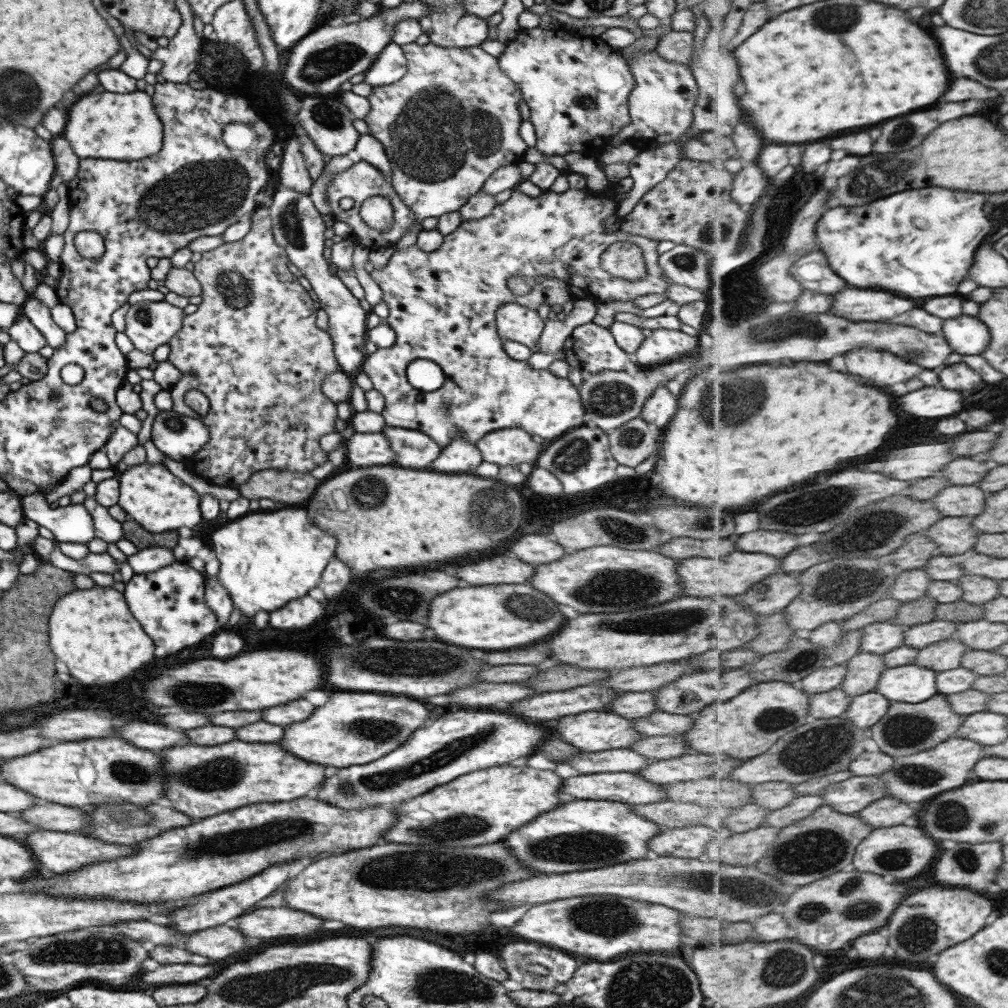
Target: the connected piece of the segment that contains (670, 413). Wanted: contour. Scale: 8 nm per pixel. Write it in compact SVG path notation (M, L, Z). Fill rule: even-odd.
M666 386L658 387L645 401L640 417L663 430L676 414L678 399Z

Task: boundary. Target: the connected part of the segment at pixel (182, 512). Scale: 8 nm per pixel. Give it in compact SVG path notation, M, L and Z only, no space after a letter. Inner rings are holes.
M144 461L142 464L124 468L118 473L119 479L119 504L126 512L152 534L178 531L186 526L193 528L200 526L204 519L200 510L201 496L198 492L185 484L180 478L168 471L166 465L152 464Z

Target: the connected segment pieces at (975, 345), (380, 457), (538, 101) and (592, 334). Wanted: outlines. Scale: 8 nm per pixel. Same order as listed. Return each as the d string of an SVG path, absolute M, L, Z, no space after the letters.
M974 316L946 322L946 340L954 342L954 348L963 355L982 355L992 344L992 331L986 322Z
M355 432L343 444L346 445L346 460L352 466L394 464L394 454L390 454L389 442L381 432Z
M540 27L520 29L516 38L507 43L498 65L530 107L530 121L537 136L535 147L542 155L564 156L586 148L602 148L620 129L630 124L628 101L636 80L619 49L605 44L599 37L559 36L553 29Z
M589 323L576 326L564 341L566 360L582 374L601 370L624 371L628 352L624 352L608 329Z

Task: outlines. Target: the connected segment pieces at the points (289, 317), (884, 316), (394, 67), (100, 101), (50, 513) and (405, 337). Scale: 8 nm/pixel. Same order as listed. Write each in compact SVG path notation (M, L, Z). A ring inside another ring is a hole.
M267 205L259 206L251 215L251 229L244 238L236 242L224 243L214 250L202 253L202 258L195 262L194 276L200 281L202 287L202 302L195 313L184 315L182 329L170 340L170 361L182 374L178 382L168 390L173 400L173 408L176 413L186 416L197 416L184 401L188 390L200 390L209 400L209 410L205 416L199 416L200 420L210 431L210 440L192 457L185 458L185 467L194 472L198 477L216 486L230 486L238 488L244 484L252 474L266 469L282 469L310 473L314 467L326 462L329 458L327 452L320 447L320 437L330 432L336 432L335 424L338 418L336 403L332 402L321 389L324 377L339 370L339 364L334 354L334 343L330 334L316 327L316 312L309 292L300 285L298 276L288 271L289 258L286 251L276 244L273 237L272 221Z
M850 286L841 293L835 295L835 305L832 312L842 312L838 314L840 318L850 318L854 322L882 322L882 320L892 320L901 314L910 312L918 306L918 302L911 298L900 298L900 296L894 296L890 292L860 289L858 287Z
M390 43L370 65L365 73L365 82L370 87L395 84L406 75L406 56L398 44Z
M146 92L132 94L86 94L80 98L70 114L64 138L80 158L106 158L106 160L142 160L158 154L162 148L162 122L154 112L152 96Z
M38 491L21 496L25 516L48 528L54 534L55 542L88 544L96 538L92 515L84 503L70 503L57 508L49 507L49 503Z
M611 184L609 190L604 192L594 192L595 189L591 189L593 186L589 186L582 190L569 189L566 190L566 192L562 192L562 194L556 194L556 192L546 190L543 194L540 194L538 198L531 198L530 196L519 192L517 189L514 189L510 192L510 196L504 202L498 203L488 216L478 220L462 221L462 224L458 226L453 233L445 236L444 242L437 250L427 253L426 251L420 250L417 244L413 244L412 246L394 251L393 255L388 259L386 266L371 272L371 277L376 281L376 284L378 284L383 292L383 301L388 305L388 325L394 330L394 333L396 333L396 340L390 348L378 348L378 350L375 350L372 354L366 354L361 370L370 377L370 380L373 382L373 389L380 392L385 398L385 409L381 414L384 417L386 425L406 427L410 430L420 430L420 432L430 436L430 438L434 438L434 442L437 442L442 448L448 446L448 444L456 437L464 437L468 442L474 443L479 448L483 460L486 462L493 462L494 464L498 464L499 467L518 467L519 464L524 464L524 462L536 464L538 455L545 447L545 444L539 444L532 439L533 434L540 435L546 443L549 443L559 436L562 436L564 433L571 431L573 428L580 427L584 424L583 420L586 406L585 404L582 404L579 390L574 388L569 379L556 377L555 375L552 375L548 369L532 369L528 364L528 361L510 358L508 353L504 350L504 341L497 333L495 312L503 304L511 302L520 303L522 306L533 308L534 310L540 308L540 304L546 300L544 293L546 292L546 288L544 284L542 284L542 280L540 280L540 278L544 278L544 276L548 276L548 278L557 278L558 280L565 282L568 292L575 299L584 298L584 300L592 300L592 302L595 303L612 302L612 300L614 300L614 302L630 302L639 296L651 294L661 295L662 293L666 293L671 281L664 276L659 265L659 255L658 251L656 251L659 242L640 235L624 232L607 233L604 228L606 220L608 220L610 216L616 215L617 207L619 206L619 202L616 200L616 194L618 194L618 192L615 190L615 186L616 185ZM619 242L632 243L641 248L645 264L645 275L641 279L633 281L626 280L625 278L618 278L601 267L602 253L611 244ZM510 277L522 277L531 286L531 290L525 294L514 294L509 289L508 285ZM418 359L434 361L444 371L445 381L438 390L434 390L434 392L431 393L422 393L418 392L417 388L414 388L409 383L409 380L407 379L408 365Z

